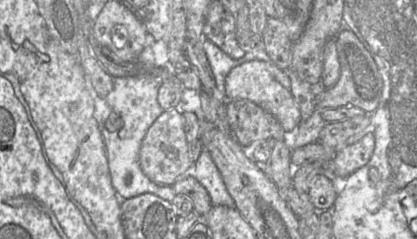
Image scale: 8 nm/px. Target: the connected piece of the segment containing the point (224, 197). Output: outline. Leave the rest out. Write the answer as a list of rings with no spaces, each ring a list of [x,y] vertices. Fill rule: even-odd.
[[[203,150],[198,159],[188,170],[187,175],[196,178],[207,190],[213,206],[234,207],[234,200],[229,194],[223,178],[207,150]]]

